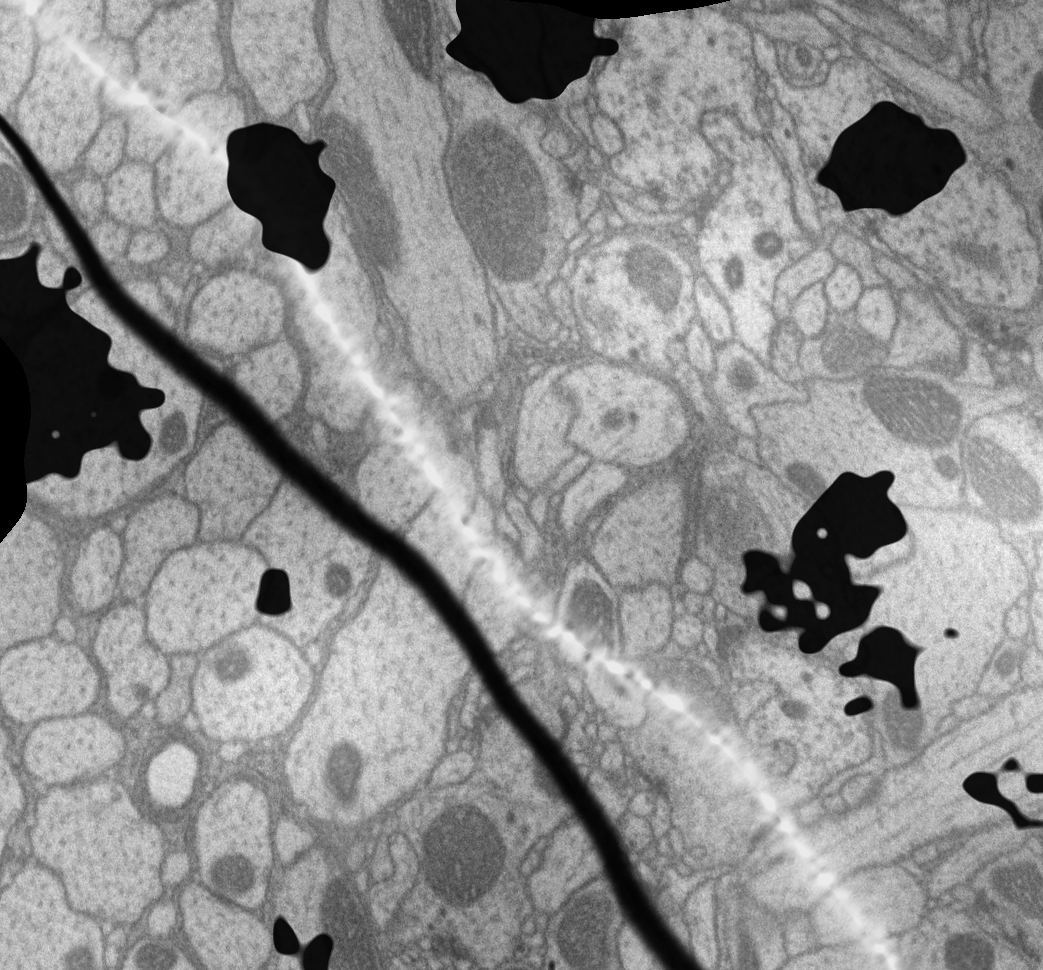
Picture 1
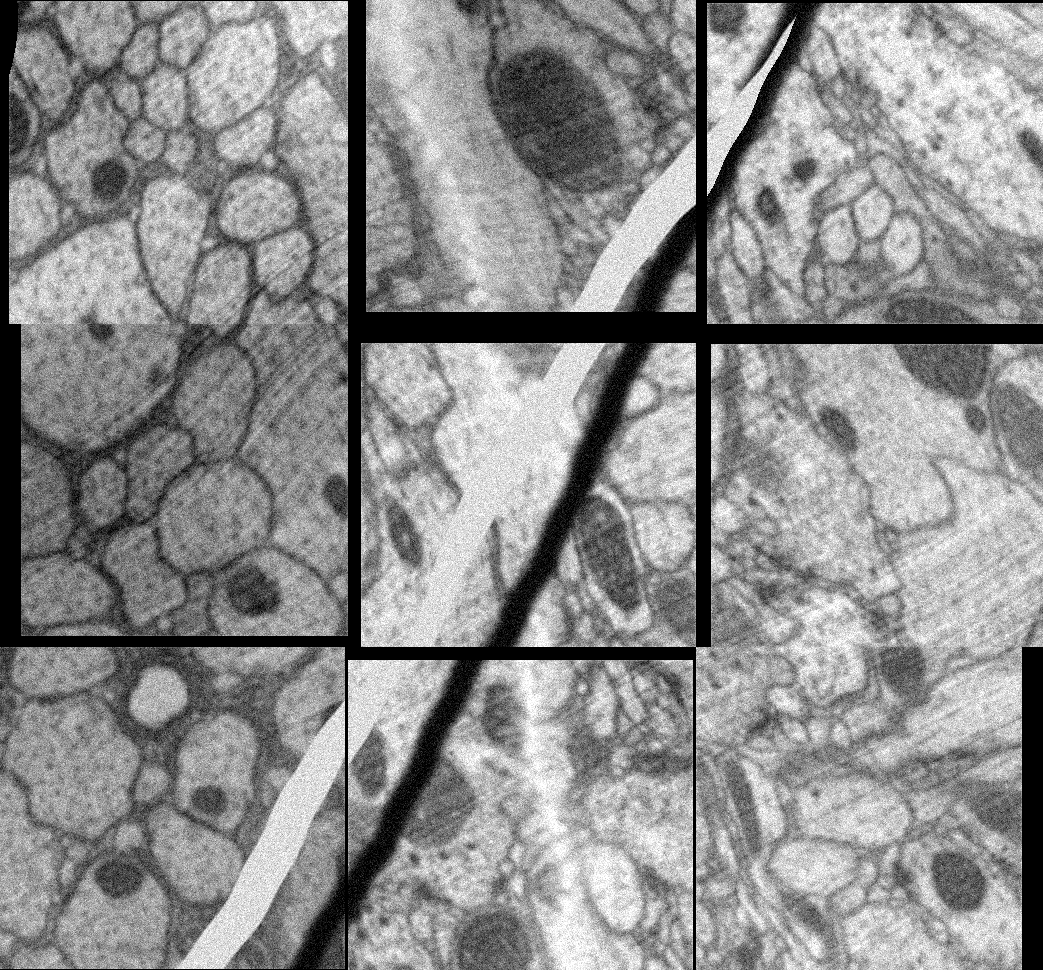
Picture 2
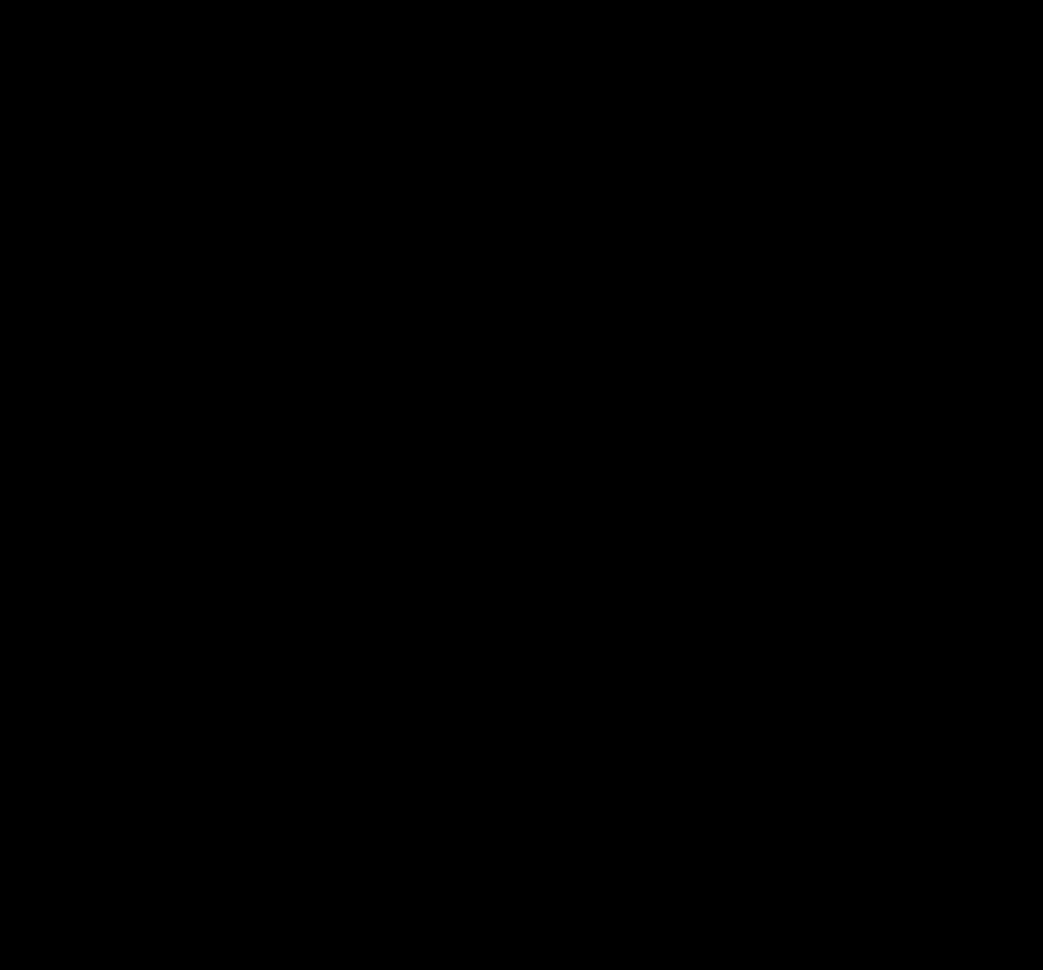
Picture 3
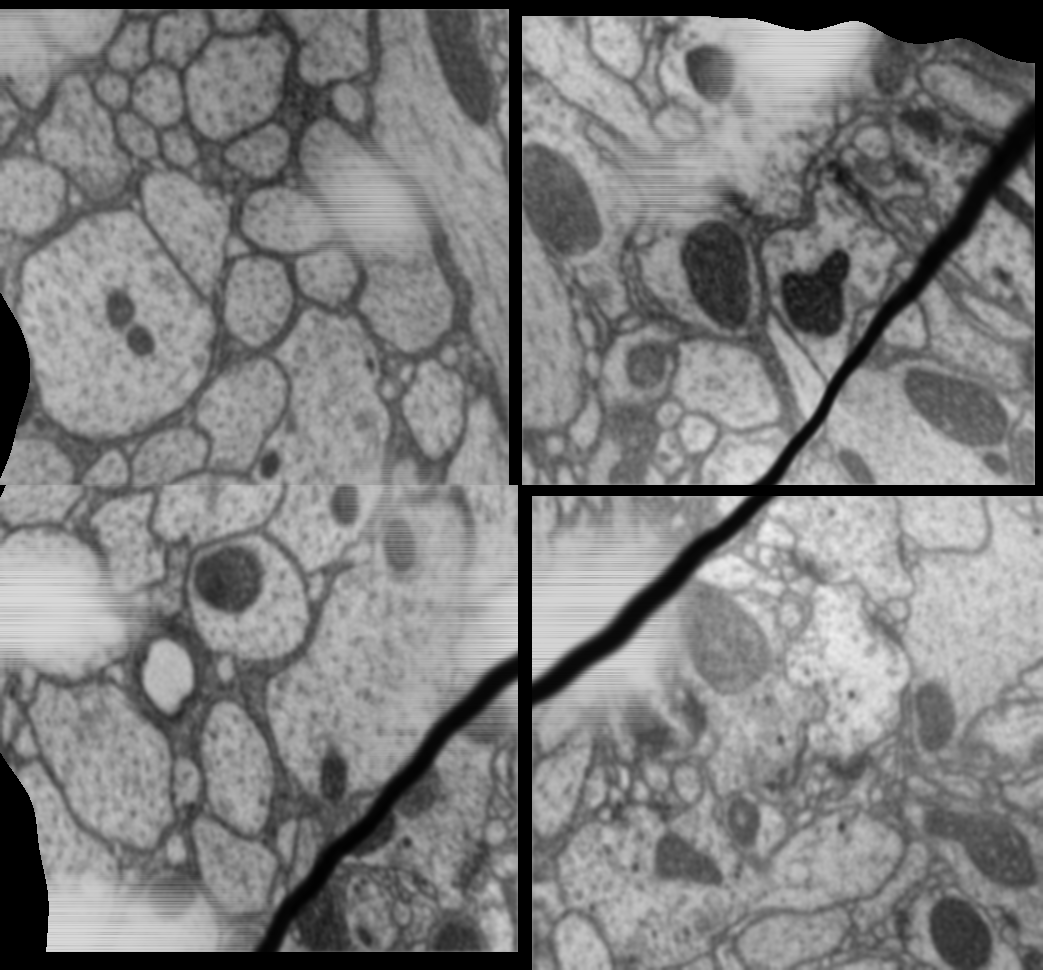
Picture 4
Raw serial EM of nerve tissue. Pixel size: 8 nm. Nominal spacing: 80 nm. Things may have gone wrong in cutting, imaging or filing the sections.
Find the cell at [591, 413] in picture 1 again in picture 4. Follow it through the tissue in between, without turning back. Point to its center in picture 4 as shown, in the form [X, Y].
[725, 380]

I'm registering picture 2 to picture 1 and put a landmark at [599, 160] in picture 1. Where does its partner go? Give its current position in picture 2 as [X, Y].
[678, 79]

